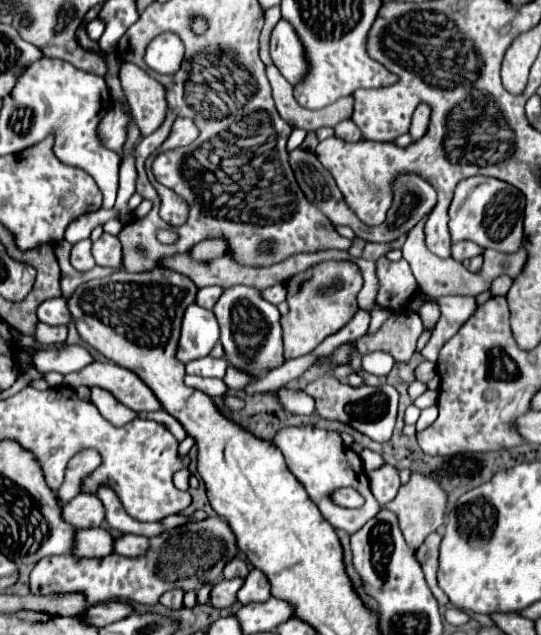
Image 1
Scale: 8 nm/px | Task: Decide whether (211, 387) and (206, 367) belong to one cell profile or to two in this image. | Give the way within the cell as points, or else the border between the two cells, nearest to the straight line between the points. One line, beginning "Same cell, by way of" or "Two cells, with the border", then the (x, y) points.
Two cells, with the border (187, 374), (205, 378), (223, 379)

